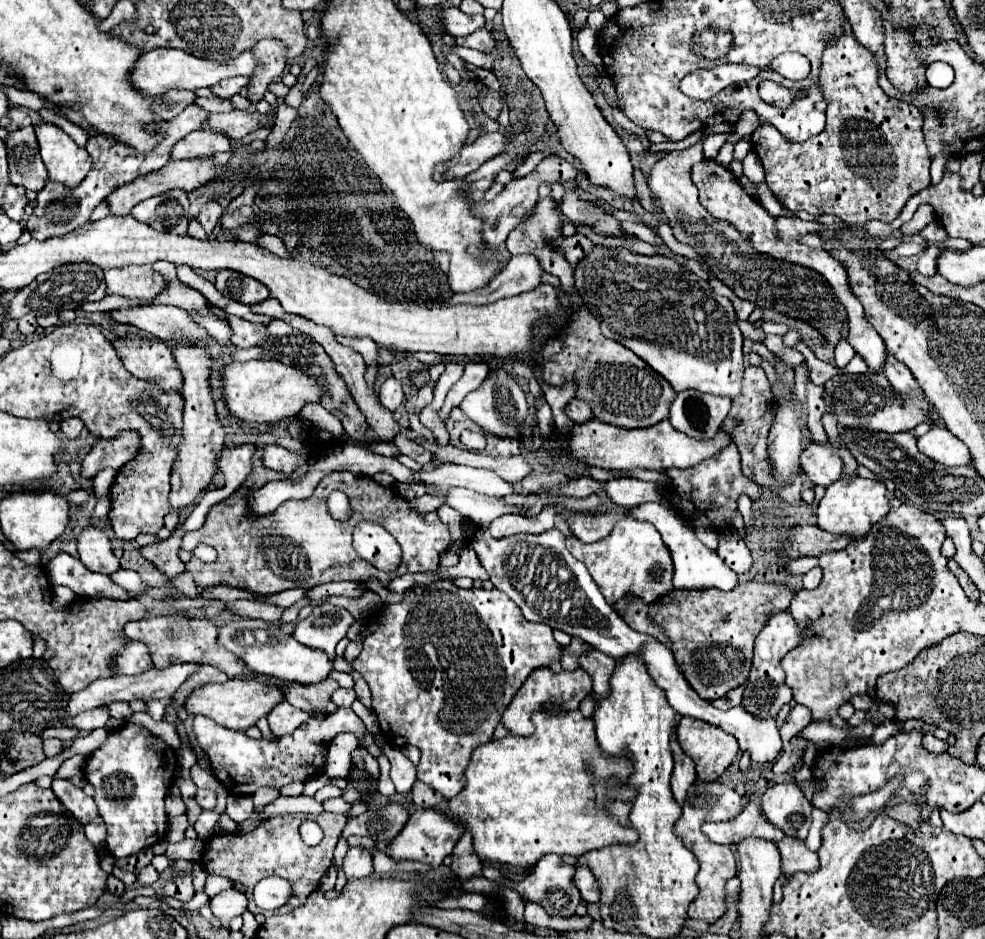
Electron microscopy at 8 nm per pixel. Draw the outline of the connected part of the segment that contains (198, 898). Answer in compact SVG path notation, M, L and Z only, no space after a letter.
M204 892L196 893L191 901L184 903L182 908L187 910L200 910L204 905L210 903L211 898L207 896Z

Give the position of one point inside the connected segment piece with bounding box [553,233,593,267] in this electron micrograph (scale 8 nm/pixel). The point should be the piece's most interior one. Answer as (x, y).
(573, 248)

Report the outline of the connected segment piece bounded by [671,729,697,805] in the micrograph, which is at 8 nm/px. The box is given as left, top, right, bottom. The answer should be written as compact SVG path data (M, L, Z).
M675 729L671 733L671 751L673 751L673 759L675 759L675 767L673 767L673 773L671 773L671 789L673 789L677 803L683 805L687 789L693 785L697 775L695 775L695 763L683 753L683 749L677 743Z

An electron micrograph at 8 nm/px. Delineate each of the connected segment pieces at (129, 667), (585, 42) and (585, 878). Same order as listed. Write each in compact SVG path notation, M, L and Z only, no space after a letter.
M127 641L127 645L115 657L115 675L137 675L153 669L149 649L141 641Z
M587 23L583 29L579 29L579 33L577 33L577 45L579 45L579 51L583 53L583 57L585 57L591 65L595 65L595 67L601 67L601 65L603 65L601 55L599 55L599 49L597 49L595 33L591 31L589 23Z
M577 867L575 871L575 885L581 891L581 897L585 903L597 903L599 901L599 881L595 881L595 875L587 867Z

